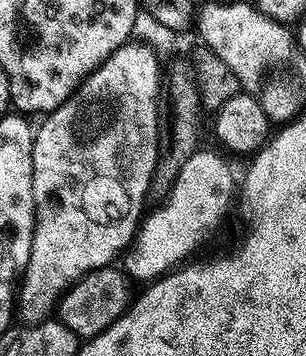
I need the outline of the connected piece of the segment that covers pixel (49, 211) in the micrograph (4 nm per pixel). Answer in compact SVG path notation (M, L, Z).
M128 41L122 47L118 47L107 57L102 64L94 70L91 75L87 75L85 81L72 92L72 94L67 97L61 105L56 108L55 111L51 111L49 115L45 116L41 120L42 124L37 124L36 130L34 132L34 148L32 149L32 197L34 198L34 236L32 237L32 253L30 254L30 260L26 266L26 274L22 276L20 280L20 286L16 291L16 311L20 316L21 322L26 325L33 325L36 323L44 323L47 319L51 318L55 314L58 300L61 299L62 295L66 292L66 288L73 285L78 279L82 279L89 271L95 271L101 267L111 266L125 252L126 248L134 242L134 237L138 233L138 228L144 218L144 212L147 210L146 207L146 194L150 191L150 186L153 188L156 183L156 176L158 173L158 145L160 142L160 119L158 123L158 95L163 94L164 91L164 67L158 64L158 59L160 59L159 52L155 51L154 48L150 47L149 44L141 41Z

